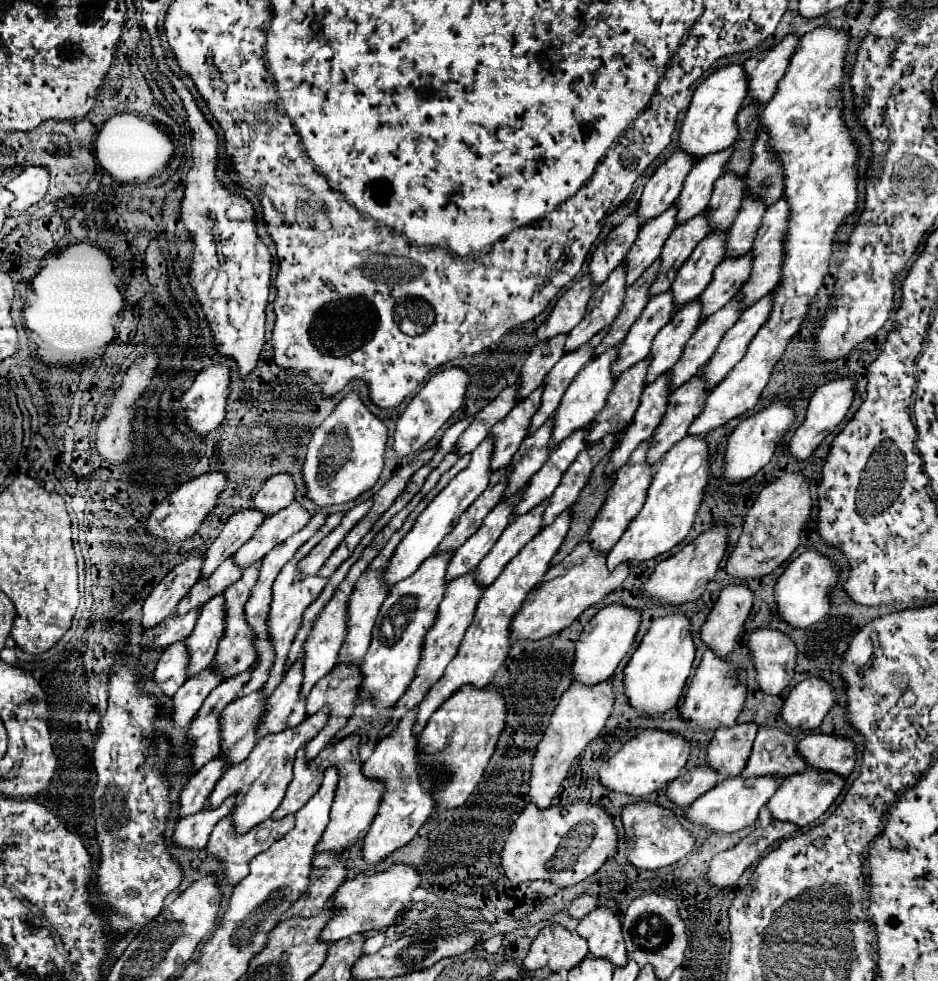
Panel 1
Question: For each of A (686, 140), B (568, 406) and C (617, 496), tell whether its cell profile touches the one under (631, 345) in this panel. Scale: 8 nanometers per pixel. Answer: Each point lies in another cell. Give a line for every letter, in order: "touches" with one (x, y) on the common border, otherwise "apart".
A: apart
B: touches (615, 361)
C: apart

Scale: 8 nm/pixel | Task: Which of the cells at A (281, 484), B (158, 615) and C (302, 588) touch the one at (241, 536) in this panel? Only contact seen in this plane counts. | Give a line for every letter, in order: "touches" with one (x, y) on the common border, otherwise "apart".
A: touches (260, 510)
B: touches (202, 565)
C: apart

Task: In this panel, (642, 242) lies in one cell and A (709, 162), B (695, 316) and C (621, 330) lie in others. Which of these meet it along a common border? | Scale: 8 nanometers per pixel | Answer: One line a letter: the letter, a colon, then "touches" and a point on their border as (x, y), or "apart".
A: touches (677, 212)
B: apart
C: touches (643, 271)

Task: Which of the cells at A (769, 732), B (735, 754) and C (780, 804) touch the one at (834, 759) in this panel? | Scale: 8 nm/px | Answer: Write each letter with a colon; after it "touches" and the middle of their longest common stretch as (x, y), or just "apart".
A: touches (802, 755)
B: apart
C: touches (828, 769)

